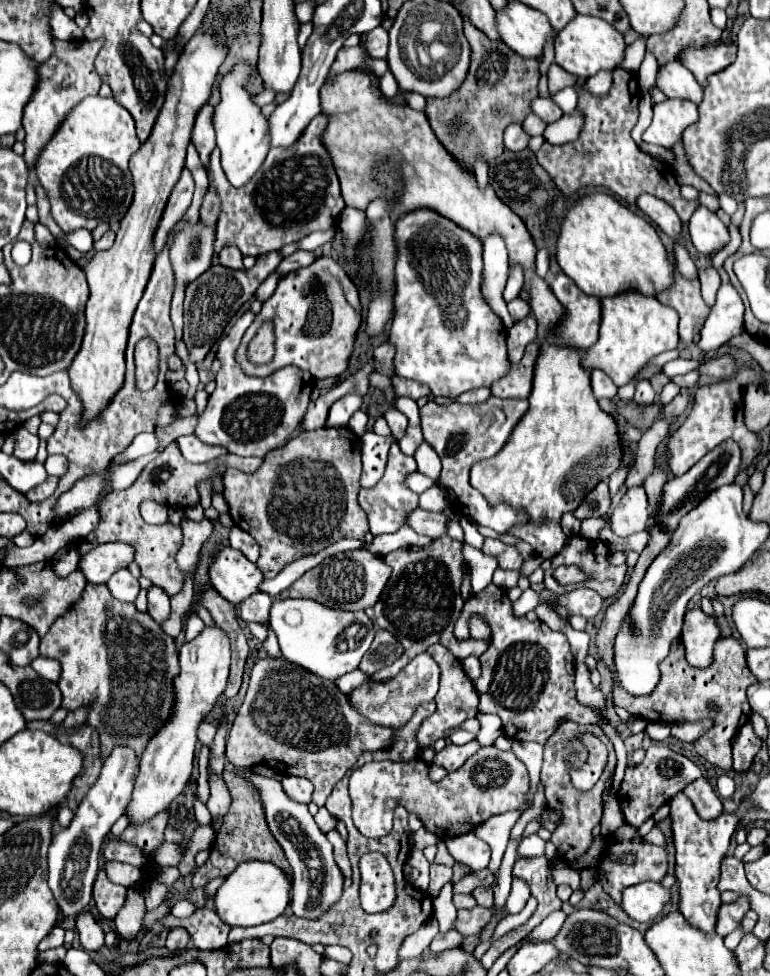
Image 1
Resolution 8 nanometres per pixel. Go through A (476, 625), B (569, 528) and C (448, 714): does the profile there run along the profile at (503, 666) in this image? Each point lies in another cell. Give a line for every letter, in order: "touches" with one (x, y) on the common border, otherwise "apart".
A: touches (487, 623)
B: apart
C: touches (478, 695)

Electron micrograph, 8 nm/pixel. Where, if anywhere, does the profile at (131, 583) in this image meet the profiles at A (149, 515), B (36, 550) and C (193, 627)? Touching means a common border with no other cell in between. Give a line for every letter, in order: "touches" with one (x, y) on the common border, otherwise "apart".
A: apart
B: apart
C: apart

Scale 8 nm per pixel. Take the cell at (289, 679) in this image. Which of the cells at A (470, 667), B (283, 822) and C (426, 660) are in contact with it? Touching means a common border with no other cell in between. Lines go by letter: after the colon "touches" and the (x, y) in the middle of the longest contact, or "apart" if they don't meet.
A: apart
B: touches (242, 768)
C: touches (364, 717)

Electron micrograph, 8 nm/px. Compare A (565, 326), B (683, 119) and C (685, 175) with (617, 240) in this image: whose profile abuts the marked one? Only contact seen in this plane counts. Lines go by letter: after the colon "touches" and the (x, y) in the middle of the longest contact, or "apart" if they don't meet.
A: touches (579, 287)
B: apart
C: apart

